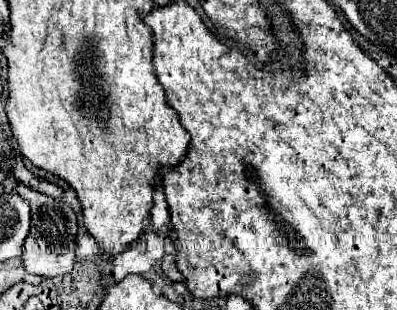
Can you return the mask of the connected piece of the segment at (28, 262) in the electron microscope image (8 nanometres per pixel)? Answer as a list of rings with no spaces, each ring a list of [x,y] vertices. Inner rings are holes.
[[[17,184],[17,194],[25,198],[31,206],[31,234],[23,250],[23,262],[27,270],[31,270],[31,274],[39,274],[45,278],[71,272],[71,266],[75,262],[75,236],[77,236],[77,216],[71,210],[71,206],[61,200],[51,200],[45,194],[39,194],[23,184]]]

